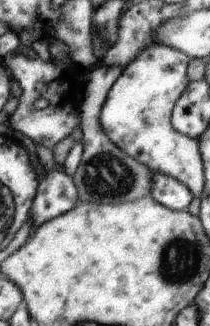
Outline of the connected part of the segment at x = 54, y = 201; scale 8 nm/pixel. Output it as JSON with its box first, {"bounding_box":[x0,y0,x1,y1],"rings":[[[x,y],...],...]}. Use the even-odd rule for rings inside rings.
{"bounding_box":[30,170,78,234],"rings":[[[61,170],[45,172],[40,180],[35,199],[31,202],[32,228],[30,234],[43,222],[68,212],[78,204],[73,182]]]}

